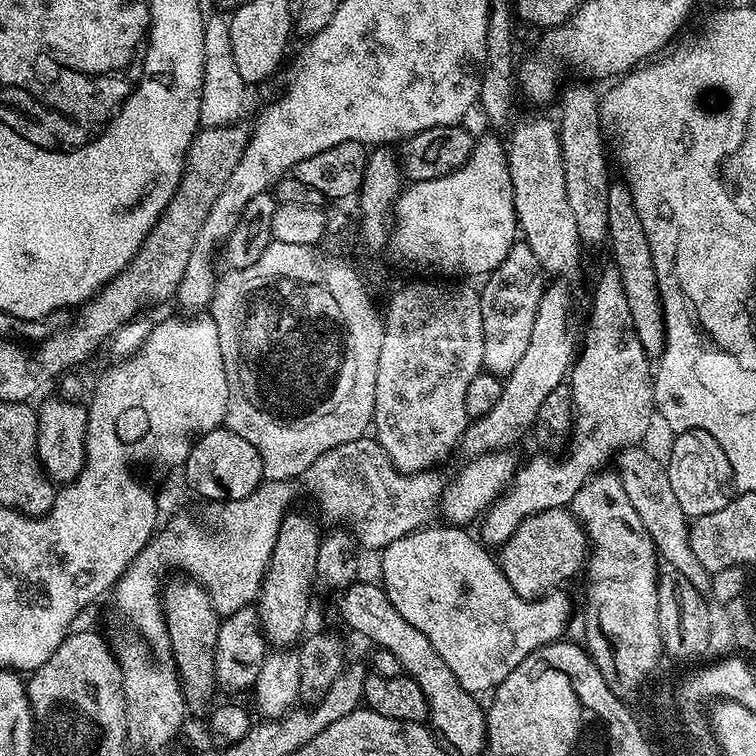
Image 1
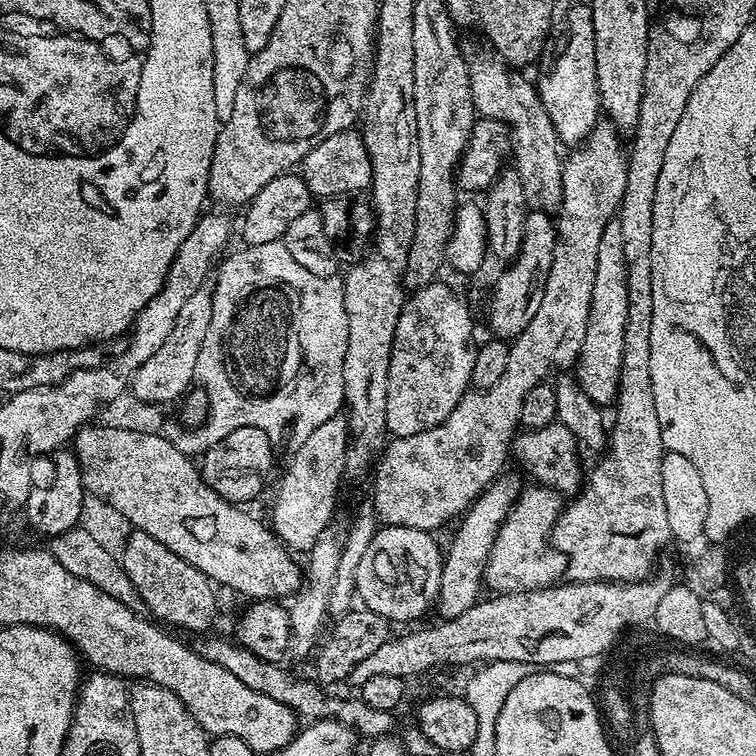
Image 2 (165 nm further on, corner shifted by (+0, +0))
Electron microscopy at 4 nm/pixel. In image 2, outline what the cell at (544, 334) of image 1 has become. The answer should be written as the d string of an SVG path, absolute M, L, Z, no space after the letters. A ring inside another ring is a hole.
M597 126L593 128L588 135L587 140L583 141L582 146L575 149L576 152L572 157L567 157L564 160L564 173L562 174L562 184L564 186L564 198L560 203L560 210L558 219L555 221L556 225L556 245L554 246L554 254L552 261L548 267L544 278L544 293L542 294L542 306L538 307L538 314L534 314L534 318L530 322L530 326L526 326L526 330L521 336L515 337L510 344L510 358L506 362L506 370L502 373L502 378L498 378L498 382L487 390L472 390L469 391L460 400L458 406L452 411L450 418L444 424L440 424L436 428L426 430L422 434L414 434L413 436L401 436L399 438L392 438L383 445L382 451L378 456L378 463L374 468L374 481L376 480L376 498L374 497L374 505L379 523L384 526L391 526L394 528L417 528L423 532L431 533L434 528L440 528L447 520L455 521L457 518L463 517L464 513L471 508L472 503L476 497L493 483L501 475L500 472L504 468L504 463L507 462L508 456L510 460L510 449L513 447L514 441L518 435L518 429L521 427L520 415L522 408L526 402L526 396L530 394L530 390L534 390L539 384L545 383L549 379L552 368L562 368L564 370L569 366L577 363L580 347L586 338L586 322L590 314L590 294L594 290L594 270L598 270L598 242L602 239L602 232L611 220L617 219L620 211L620 203L622 202L622 194L626 190L626 170L628 169L628 162L626 159L625 149L620 149L621 137L617 135L611 127Z

